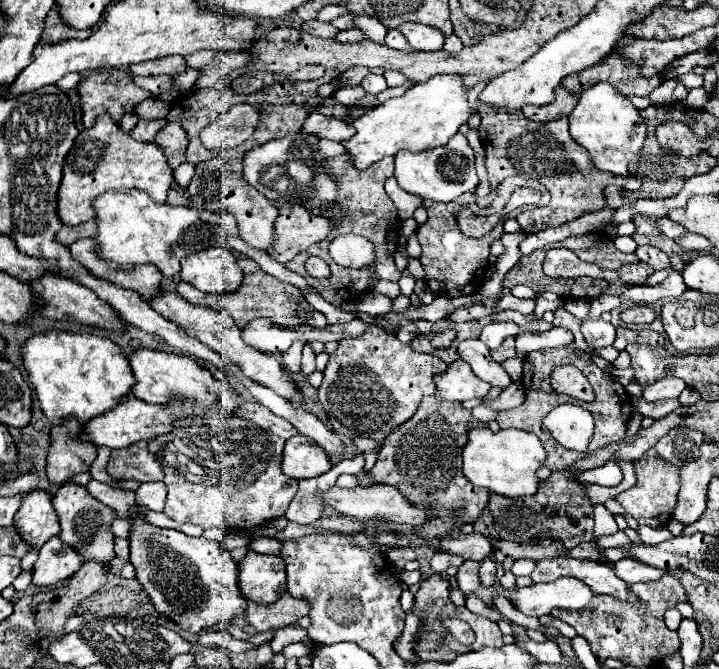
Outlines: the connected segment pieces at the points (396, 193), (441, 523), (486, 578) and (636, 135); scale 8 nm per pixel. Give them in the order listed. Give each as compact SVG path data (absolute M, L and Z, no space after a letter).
M390 177L390 179L386 181L386 193L388 193L388 197L394 201L394 205L396 205L396 209L398 209L398 217L400 217L402 221L408 219L408 217L412 217L412 213L414 213L414 211L420 207L420 203L422 203L420 197L406 193L406 191L396 183L394 177Z
M426 395L414 417L386 437L374 469L366 473L374 483L394 485L412 505L432 511L424 523L414 527L422 541L436 543L462 523L474 523L488 505L490 491L472 485L462 473L462 449L468 443L468 431L484 425L462 403Z
M488 557L484 561L478 561L480 563L480 581L484 587L490 587L496 583L496 563Z
M598 83L580 93L580 101L568 115L568 119L572 139L588 149L590 159L600 171L628 175L628 163L642 149L648 125L626 95L616 91L610 83Z

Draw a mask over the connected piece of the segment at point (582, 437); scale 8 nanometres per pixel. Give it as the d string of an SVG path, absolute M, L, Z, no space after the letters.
M564 403L544 417L544 425L562 447L578 453L588 451L594 435L594 417L590 411L572 403Z

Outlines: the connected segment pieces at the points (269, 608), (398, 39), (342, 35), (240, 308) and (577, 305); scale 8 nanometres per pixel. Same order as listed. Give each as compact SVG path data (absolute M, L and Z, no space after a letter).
M284 593L276 603L270 605L248 601L248 609L246 609L248 623L258 633L286 627L308 613L310 613L310 603L306 599L296 599L290 593Z
M396 29L388 31L388 35L386 35L386 47L402 49L402 51L412 51L412 47L410 47L410 45L408 45L408 41L404 39L404 35L400 35Z
M346 29L346 31L340 31L338 35L336 35L336 41L340 41L340 43L358 43L358 41L364 41L366 39L366 35L364 35L364 31L362 29Z
M240 257L240 259L242 259L242 269L244 269L244 283L240 285L238 291L234 291L234 293L230 293L230 295L222 295L222 299L206 297L206 301L204 301L204 297L198 297L198 299L196 299L196 289L194 289L192 285L184 283L184 281L178 283L176 291L178 291L184 299L188 299L190 303L194 303L194 305L196 305L196 303L198 303L198 305L210 305L210 303L212 303L212 307L216 307L218 311L224 309L230 317L234 317L234 321L236 321L238 327L248 325L248 323L250 323L252 319L256 319L256 317L266 317L266 319L270 319L270 321L276 321L276 325L284 325L284 327L306 324L306 314L313 309L294 285L284 283L284 281L280 281L280 279L276 279L276 277L264 273L264 271L260 269L260 265L258 265L254 259L250 259L250 257Z
M563 299L563 308L579 319L584 319L590 309L589 303L584 299Z

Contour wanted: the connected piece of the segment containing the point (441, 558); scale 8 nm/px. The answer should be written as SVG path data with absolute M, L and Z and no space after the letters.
M436 551L436 555L430 559L430 565L432 565L432 571L434 573L444 573L448 567L460 567L466 559L462 555L456 555L456 553L448 553L448 551Z

